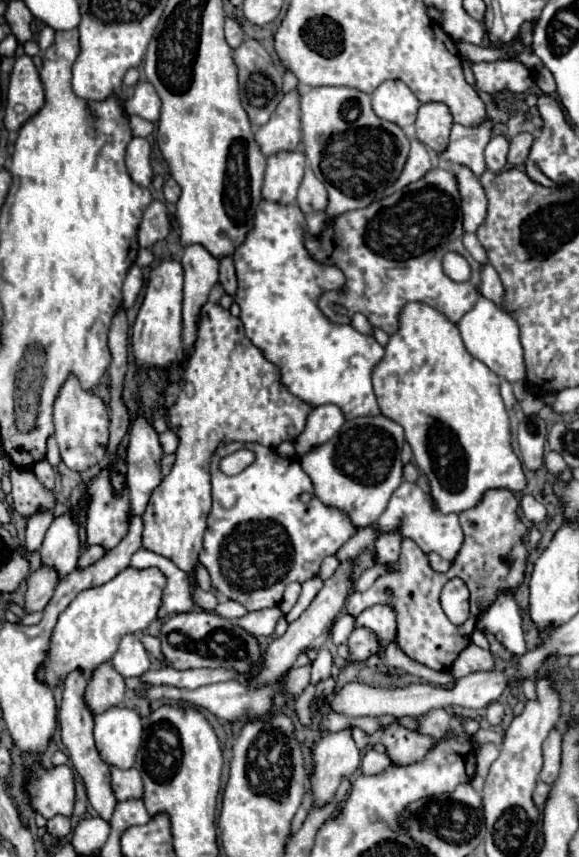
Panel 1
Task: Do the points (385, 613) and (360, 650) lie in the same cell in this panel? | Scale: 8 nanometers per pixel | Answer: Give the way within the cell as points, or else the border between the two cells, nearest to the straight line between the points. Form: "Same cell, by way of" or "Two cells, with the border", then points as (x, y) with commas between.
Two cells, with the border (356, 627), (368, 628), (377, 637), (380, 648), (376, 655)

